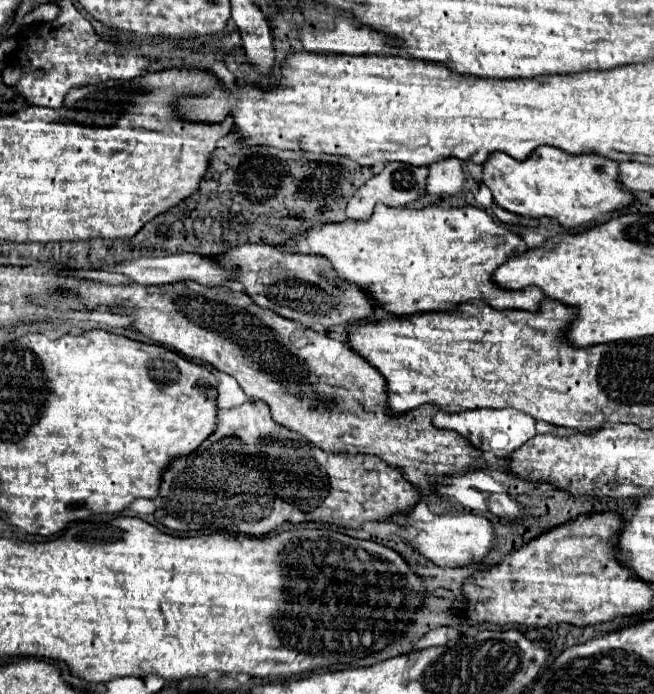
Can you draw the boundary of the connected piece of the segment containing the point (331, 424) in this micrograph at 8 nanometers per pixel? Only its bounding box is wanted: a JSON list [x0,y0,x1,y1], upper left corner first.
[64,282,480,488]

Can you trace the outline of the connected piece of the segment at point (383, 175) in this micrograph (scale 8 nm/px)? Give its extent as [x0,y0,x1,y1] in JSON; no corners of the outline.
[346,164,428,220]

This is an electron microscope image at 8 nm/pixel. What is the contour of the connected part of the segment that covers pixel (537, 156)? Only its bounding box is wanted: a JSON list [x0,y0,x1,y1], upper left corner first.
[480,146,634,228]

